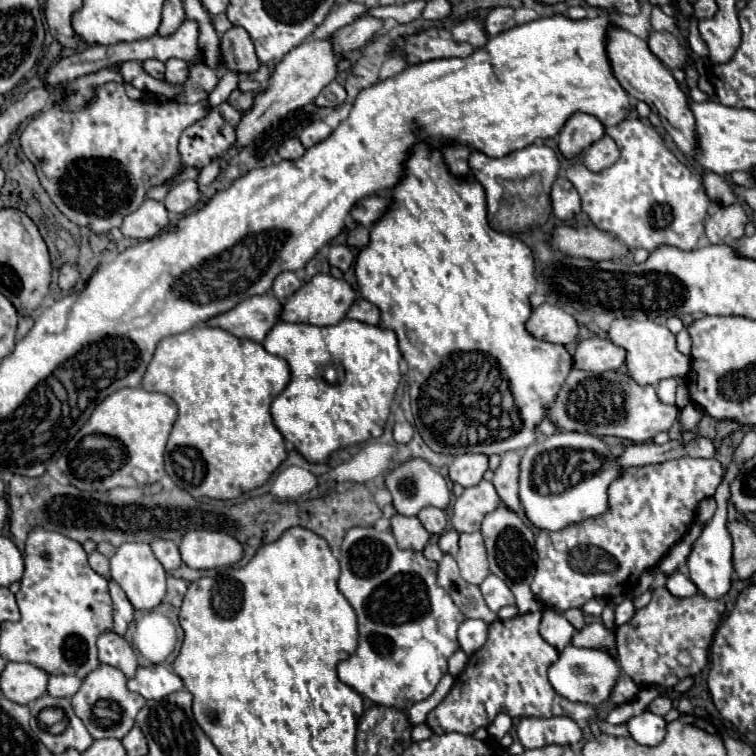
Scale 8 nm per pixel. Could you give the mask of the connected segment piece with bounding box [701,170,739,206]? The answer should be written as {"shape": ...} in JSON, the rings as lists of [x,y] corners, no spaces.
{"shape":[[[703,170],[701,180],[703,180],[703,188],[711,202],[715,202],[719,206],[729,206],[729,204],[739,202],[737,196],[733,196],[733,188],[729,188],[729,184],[725,184],[725,176]]]}

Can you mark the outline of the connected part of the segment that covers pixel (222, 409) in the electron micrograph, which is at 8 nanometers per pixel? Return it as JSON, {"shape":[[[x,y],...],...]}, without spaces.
{"shape":[[[195,326],[187,332],[163,338],[143,376],[143,388],[147,392],[167,394],[179,408],[177,422],[173,424],[165,448],[165,472],[175,486],[195,498],[207,496],[215,500],[233,500],[263,486],[287,458],[285,440],[275,428],[269,412],[273,398],[287,386],[287,382],[289,366],[285,360],[269,354],[259,342],[235,338],[221,328]]]}

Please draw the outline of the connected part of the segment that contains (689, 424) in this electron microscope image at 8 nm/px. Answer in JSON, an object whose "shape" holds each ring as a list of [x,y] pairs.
{"shape":[[[687,404],[683,410],[681,410],[681,430],[693,430],[699,422],[699,418],[703,416],[701,408],[695,406],[695,404]]]}

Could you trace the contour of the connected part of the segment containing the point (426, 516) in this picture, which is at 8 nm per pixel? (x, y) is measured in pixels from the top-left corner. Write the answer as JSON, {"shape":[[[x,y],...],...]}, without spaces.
{"shape":[[[429,506],[429,508],[423,508],[423,510],[417,514],[417,518],[421,520],[423,528],[425,528],[429,534],[441,534],[441,532],[445,532],[445,528],[447,528],[447,514],[445,514],[445,510],[439,510],[439,508]]]}

